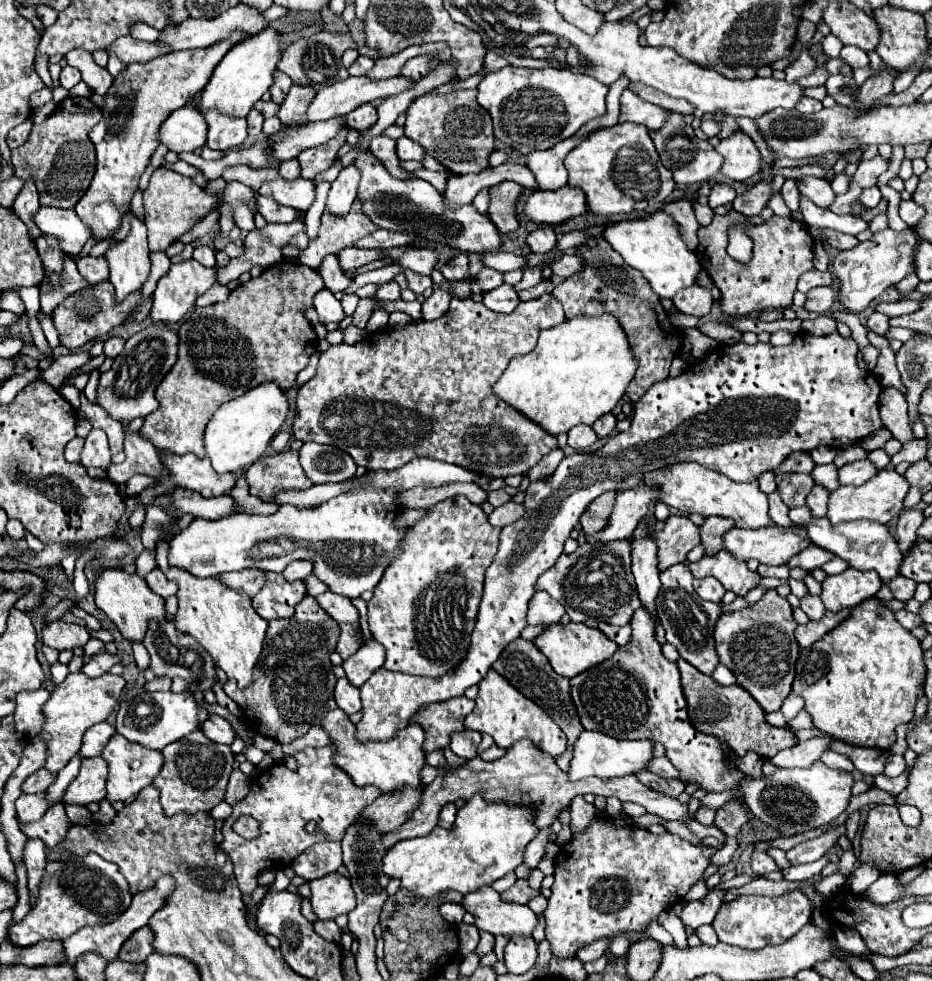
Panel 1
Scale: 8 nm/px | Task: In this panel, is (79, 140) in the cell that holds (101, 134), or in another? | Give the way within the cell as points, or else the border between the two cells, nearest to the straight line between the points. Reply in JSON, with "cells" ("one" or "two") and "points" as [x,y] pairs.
{"cells":"two","points":[[73,209],[79,203],[79,200],[83,198],[93,181],[96,170],[96,150],[95,145],[89,138],[89,132],[101,121],[102,109]]}

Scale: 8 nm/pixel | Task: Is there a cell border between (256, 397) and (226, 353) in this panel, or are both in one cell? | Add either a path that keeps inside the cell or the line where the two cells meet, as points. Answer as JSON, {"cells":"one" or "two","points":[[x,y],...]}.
{"cells":"two","points":[[206,455],[204,433],[209,420],[221,404],[239,398],[239,396],[246,394],[251,388],[260,386],[265,382],[275,382],[285,391]]}

